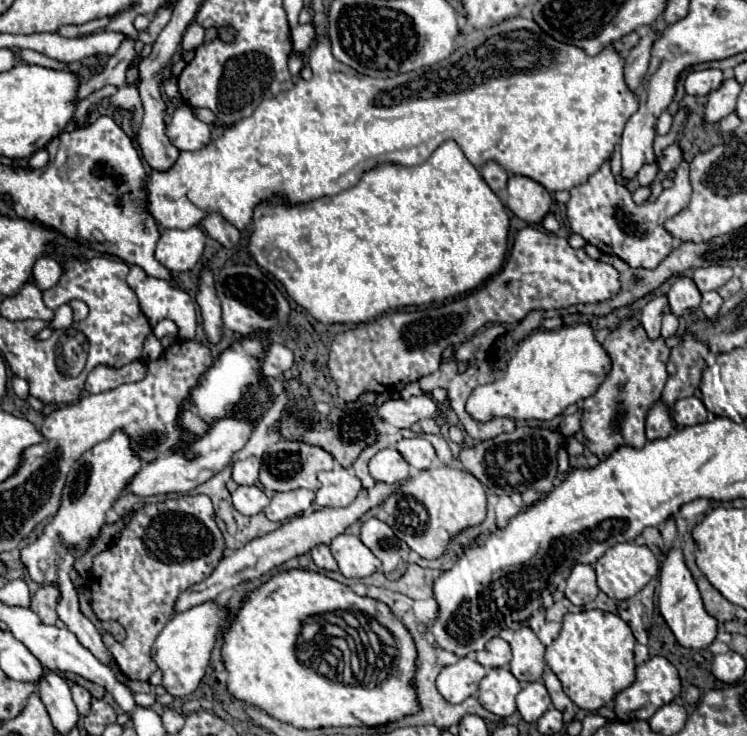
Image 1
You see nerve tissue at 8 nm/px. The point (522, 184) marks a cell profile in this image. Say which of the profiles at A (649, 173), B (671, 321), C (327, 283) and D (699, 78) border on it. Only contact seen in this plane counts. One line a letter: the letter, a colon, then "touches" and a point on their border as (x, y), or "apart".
A: apart
B: apart
C: touches (506, 206)
D: apart

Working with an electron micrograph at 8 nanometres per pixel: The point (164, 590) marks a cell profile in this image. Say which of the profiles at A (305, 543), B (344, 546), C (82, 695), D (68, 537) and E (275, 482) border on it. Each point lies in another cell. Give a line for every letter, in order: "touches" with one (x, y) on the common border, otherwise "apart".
A: touches (196, 584)
B: apart
C: apart
D: touches (106, 646)
E: apart

